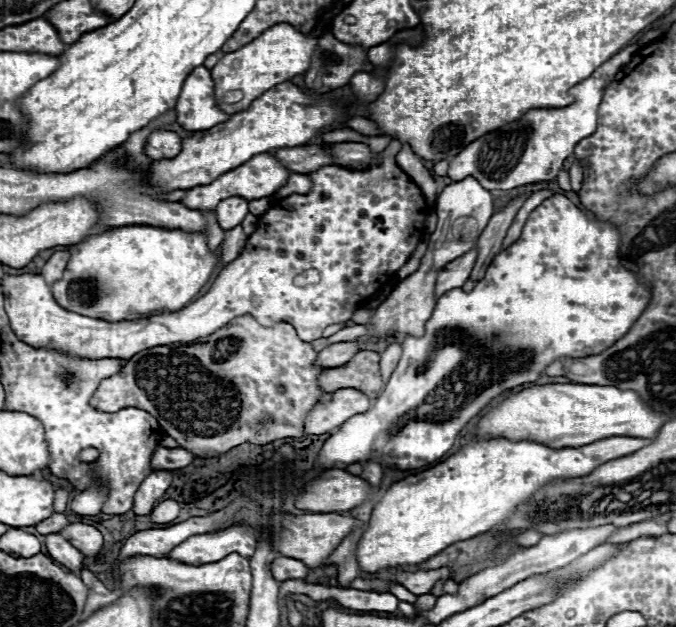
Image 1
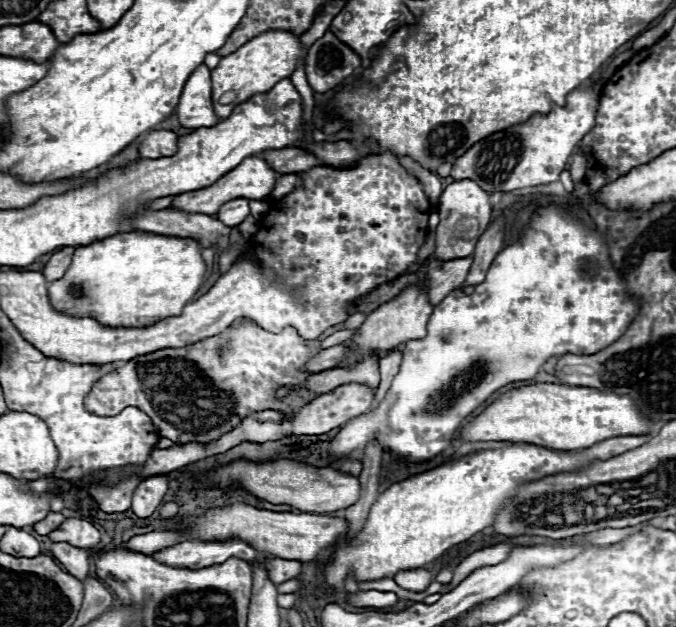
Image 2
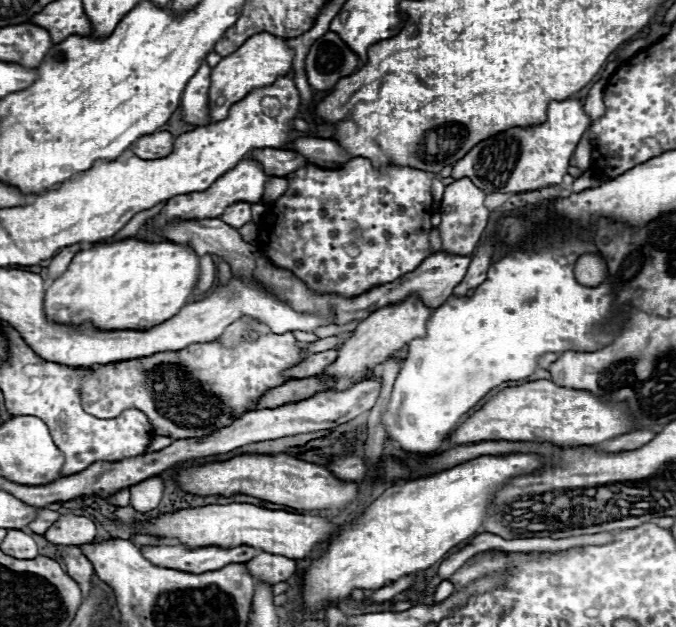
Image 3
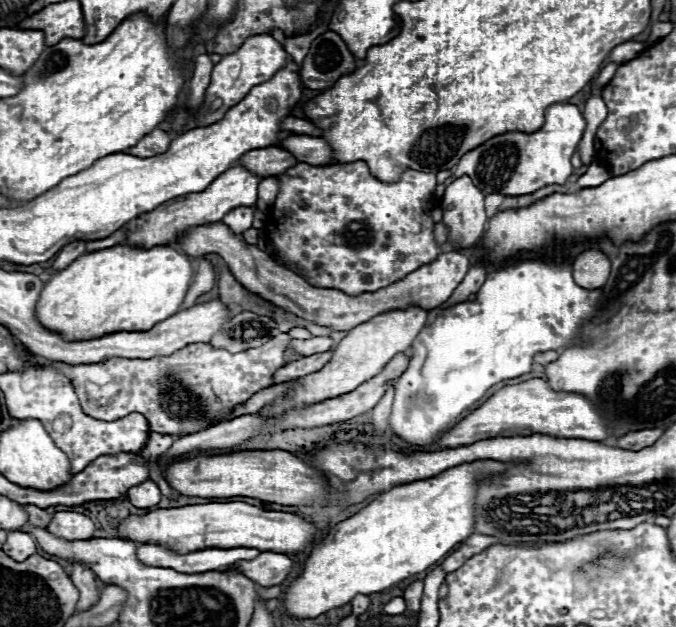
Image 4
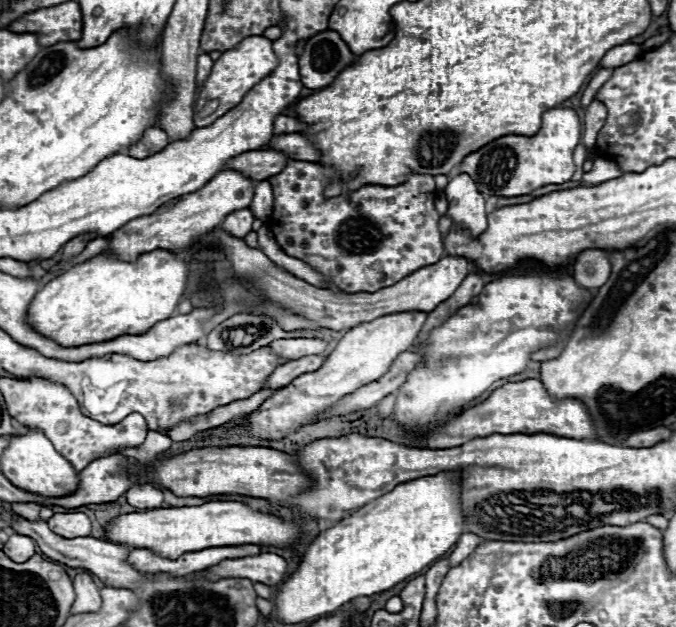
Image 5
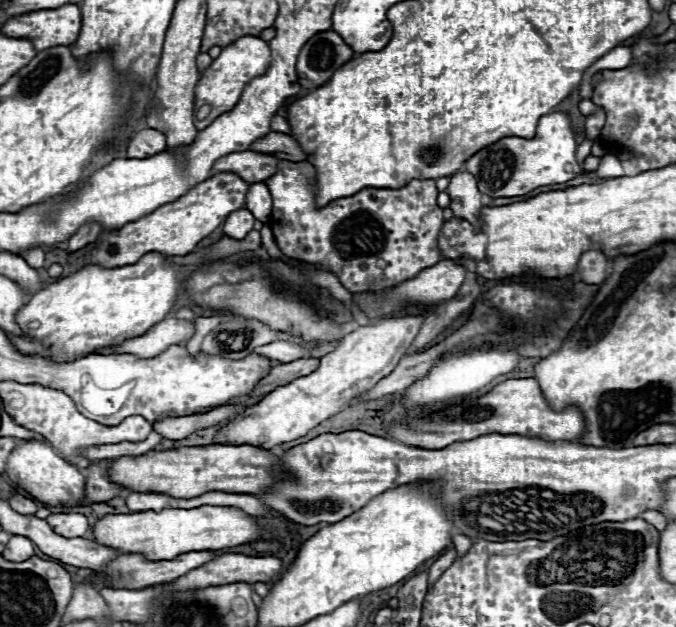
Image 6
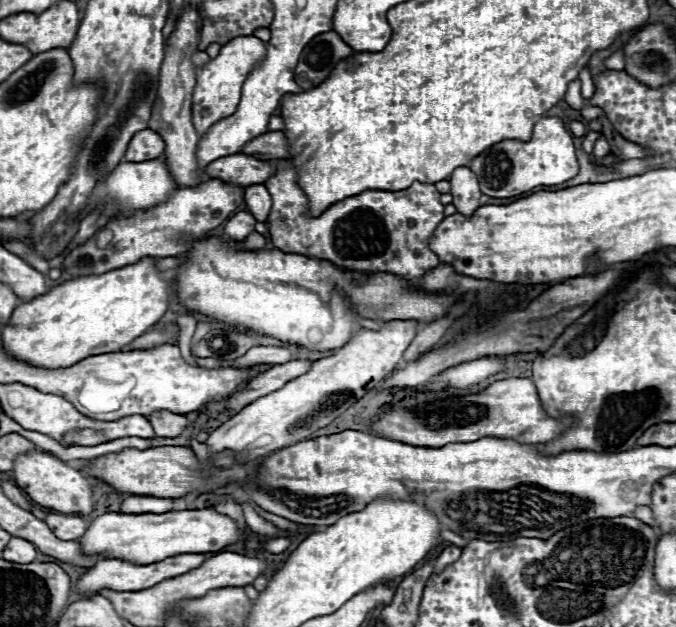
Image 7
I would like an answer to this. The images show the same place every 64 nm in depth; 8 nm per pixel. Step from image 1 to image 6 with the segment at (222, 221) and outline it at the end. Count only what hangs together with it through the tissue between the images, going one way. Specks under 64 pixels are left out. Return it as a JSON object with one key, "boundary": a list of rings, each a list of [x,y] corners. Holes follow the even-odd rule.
{"boundary":[[[238,210],[232,212],[226,222],[224,222],[224,234],[234,238],[234,240],[242,240],[254,226],[254,216],[248,210]]]}

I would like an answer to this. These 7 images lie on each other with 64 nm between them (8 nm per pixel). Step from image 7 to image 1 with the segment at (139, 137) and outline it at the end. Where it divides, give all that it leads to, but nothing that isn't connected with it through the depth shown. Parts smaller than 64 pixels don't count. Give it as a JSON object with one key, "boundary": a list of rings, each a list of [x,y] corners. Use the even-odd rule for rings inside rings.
{"boundary":[[[154,132],[146,142],[146,154],[152,160],[170,160],[182,150],[182,138],[176,132]]]}

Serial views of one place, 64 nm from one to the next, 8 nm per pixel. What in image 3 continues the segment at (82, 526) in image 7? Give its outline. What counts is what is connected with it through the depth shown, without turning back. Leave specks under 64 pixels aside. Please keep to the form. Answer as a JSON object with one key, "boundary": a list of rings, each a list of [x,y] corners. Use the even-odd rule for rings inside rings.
{"boundary":[[[64,514],[58,522],[54,522],[44,534],[52,544],[92,544],[96,538],[96,526],[92,520],[84,516]]]}

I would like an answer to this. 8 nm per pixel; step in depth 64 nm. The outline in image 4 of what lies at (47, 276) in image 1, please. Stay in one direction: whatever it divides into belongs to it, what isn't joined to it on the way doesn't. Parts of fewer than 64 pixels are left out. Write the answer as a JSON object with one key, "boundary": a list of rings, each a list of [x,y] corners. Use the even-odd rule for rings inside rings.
{"boundary":[[[74,242],[74,244],[68,244],[60,250],[60,254],[56,256],[54,264],[52,264],[52,270],[54,272],[62,272],[70,262],[74,262],[80,254],[86,252],[86,242]]]}

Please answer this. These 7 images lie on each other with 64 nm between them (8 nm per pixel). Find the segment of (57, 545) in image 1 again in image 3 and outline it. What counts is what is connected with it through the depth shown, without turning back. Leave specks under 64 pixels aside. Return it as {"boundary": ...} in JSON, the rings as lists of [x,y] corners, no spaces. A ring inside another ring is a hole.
{"boundary":[[[58,546],[58,552],[64,558],[68,574],[80,584],[84,596],[88,596],[90,586],[92,586],[92,574],[94,574],[88,558],[82,554],[78,546]]]}

